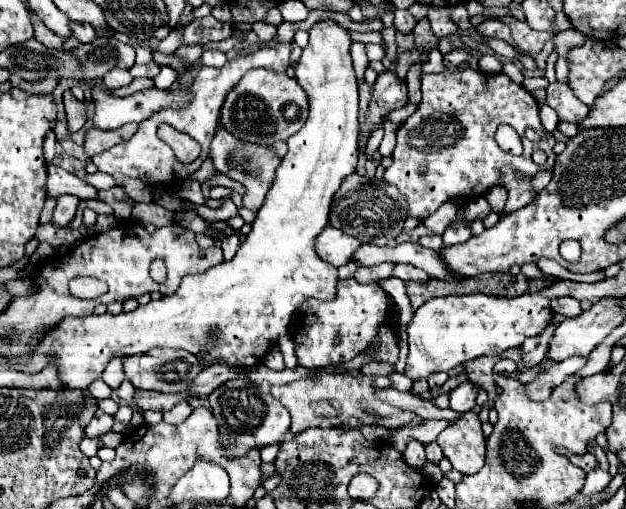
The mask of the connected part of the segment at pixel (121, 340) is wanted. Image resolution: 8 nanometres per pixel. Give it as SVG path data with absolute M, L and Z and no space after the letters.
M320 20L312 30L310 30L310 42L308 46L302 50L302 56L300 56L300 62L296 66L296 80L298 84L304 88L306 96L308 96L308 104L310 104L310 110L308 110L308 120L306 124L286 140L288 144L288 152L286 156L282 158L278 170L276 170L276 178L272 182L272 188L270 192L266 194L266 200L262 204L262 208L258 210L256 214L256 220L252 222L252 230L250 234L246 236L246 240L240 244L236 256L230 260L230 262L222 262L214 268L210 268L208 272L204 274L196 274L196 276L186 276L178 288L178 292L170 294L170 296L162 296L160 300L152 300L148 302L146 306L138 306L134 312L122 312L122 314L102 314L102 316L84 316L84 318L68 318L68 320L62 320L62 324L58 324L58 328L54 328L52 332L48 332L44 338L42 338L42 344L38 346L38 350L34 352L34 358L32 362L26 366L26 372L40 372L46 362L48 362L48 356L56 356L58 358L58 372L60 372L60 378L62 382L68 386L68 388L88 388L94 380L100 378L104 366L108 364L108 360L112 360L114 356L134 356L134 354L144 354L148 350L152 350L154 346L162 346L162 348L184 348L192 354L196 354L202 364L210 366L212 360L222 360L224 364L228 366L240 366L240 368L246 368L246 366L254 366L254 364L260 364L264 360L264 356L270 352L272 348L272 342L276 344L280 336L288 334L288 324L294 316L294 312L302 306L302 302L306 302L309 298L314 298L320 301L334 300L336 296L336 284L338 284L338 270L326 262L322 262L314 250L314 244L316 244L316 236L328 226L328 212L330 212L330 204L332 204L332 198L334 198L334 192L338 192L342 180L346 176L350 176L352 172L356 172L356 164L358 164L358 86L356 86L356 76L354 76L354 68L352 68L352 58L350 58L350 36L344 28L336 26L336 22L332 20Z

